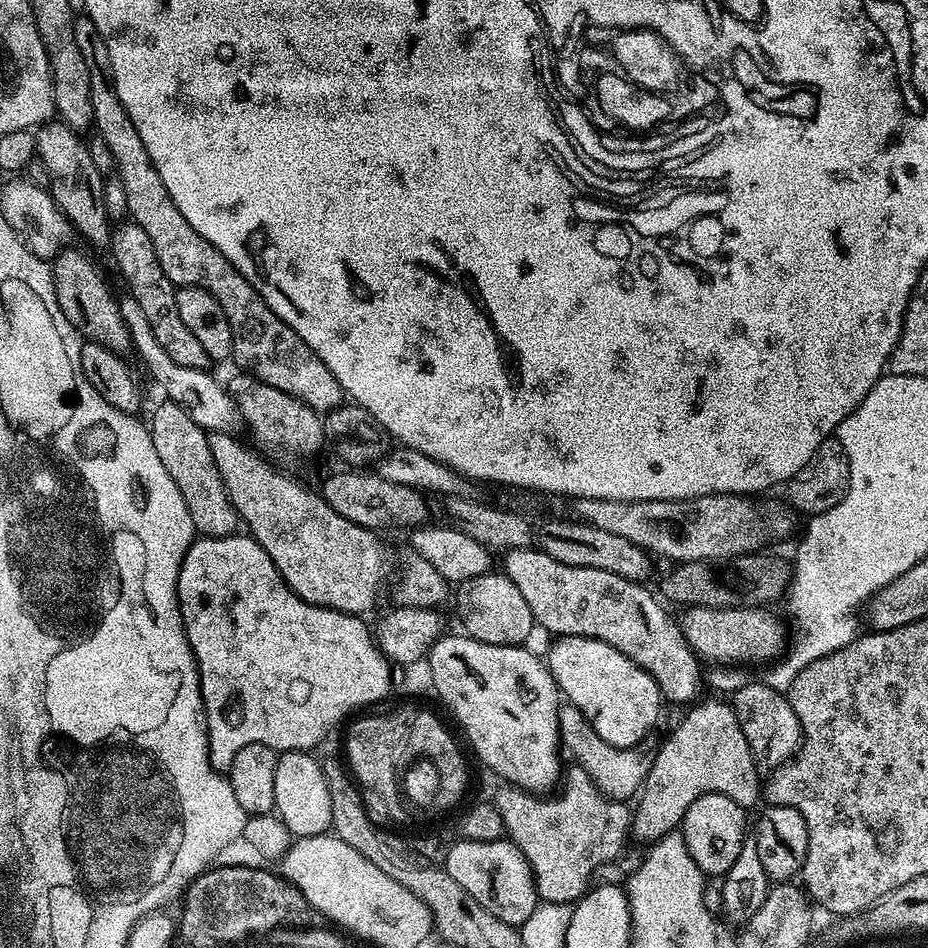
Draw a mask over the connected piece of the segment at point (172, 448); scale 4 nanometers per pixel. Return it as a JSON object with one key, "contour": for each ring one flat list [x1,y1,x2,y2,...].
{"contour":[[163,403,153,410,152,420,150,419,154,450,158,450,158,458,162,458,166,474,174,478,174,486,178,486,182,494,186,510,190,510,190,518,197,533,200,536,233,535,238,528,236,508,228,497,218,466,214,466,208,433,198,426,198,422,194,422,194,418,190,418,190,414,181,404]]}

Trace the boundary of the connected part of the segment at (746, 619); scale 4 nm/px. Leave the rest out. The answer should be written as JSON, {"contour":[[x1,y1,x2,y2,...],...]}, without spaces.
{"contour":[[692,606,682,616,682,629,686,642,697,657,708,660,720,660,716,662,736,662,741,656,744,660,768,660,772,662,785,651,786,636,784,640,784,624,767,607,758,608,702,608]]}

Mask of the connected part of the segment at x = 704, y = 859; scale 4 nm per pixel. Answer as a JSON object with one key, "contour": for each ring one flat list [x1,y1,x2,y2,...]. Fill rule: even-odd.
{"contour":[[703,792,686,810,682,821,684,841,694,862,704,871,705,877,723,877,734,866,734,858,746,842,744,827,748,820,745,809,738,802,717,792]]}

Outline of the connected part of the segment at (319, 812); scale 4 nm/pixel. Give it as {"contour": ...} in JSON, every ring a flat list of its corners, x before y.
{"contour":[[281,752,274,774,275,815,289,828,293,837,322,836,332,827,330,790,326,786,324,769,319,759,307,752]]}

